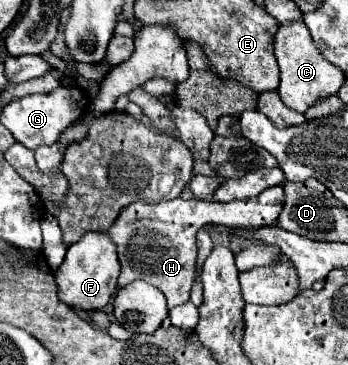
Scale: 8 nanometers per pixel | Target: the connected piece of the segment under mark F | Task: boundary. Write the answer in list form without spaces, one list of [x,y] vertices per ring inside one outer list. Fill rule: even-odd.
[[[88,232],[68,248],[62,266],[54,272],[58,284],[58,298],[64,304],[78,310],[100,310],[108,304],[108,300],[116,292],[118,274],[120,274],[120,262],[110,236]]]

